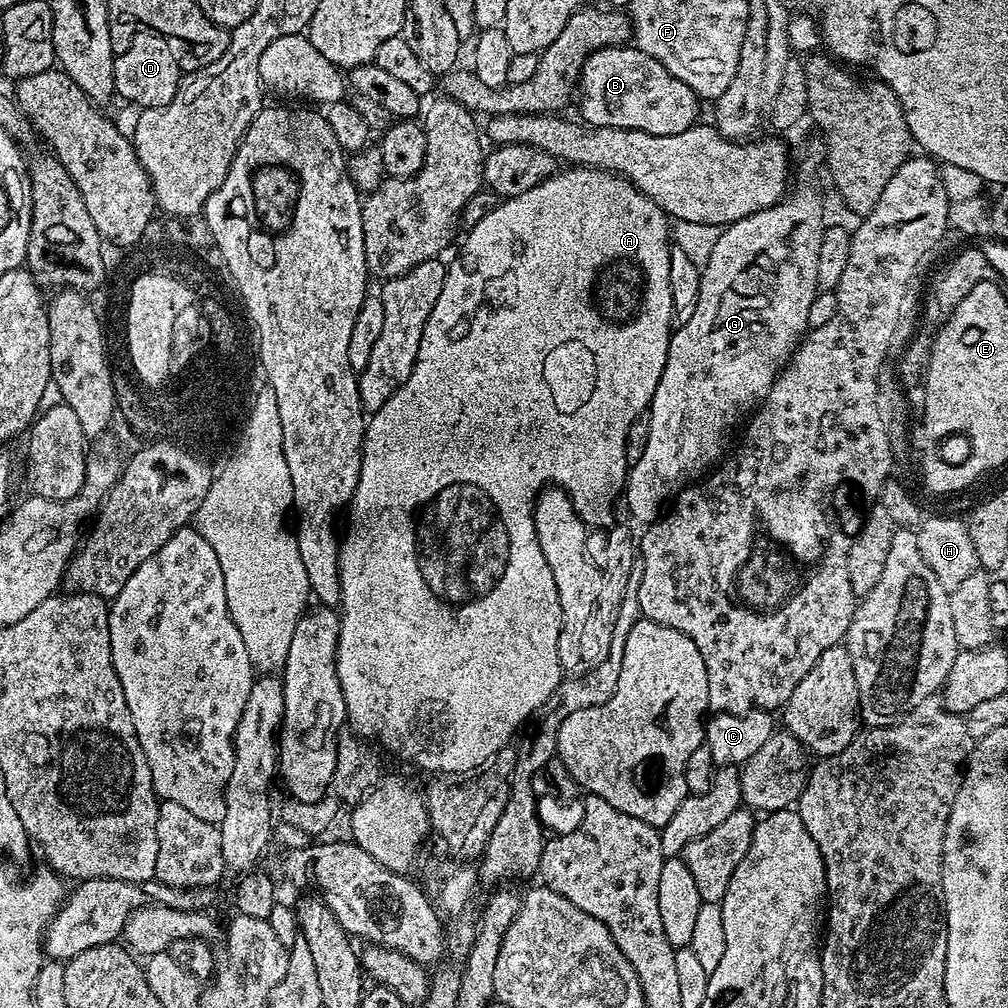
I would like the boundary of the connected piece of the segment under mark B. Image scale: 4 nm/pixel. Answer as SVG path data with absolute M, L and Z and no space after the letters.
M605 46L588 55L588 61L580 72L578 85L578 104L585 125L601 128L629 128L642 130L646 134L665 136L666 134L682 134L682 130L690 130L692 125L701 119L702 101L696 92L686 86L686 82L678 82L658 58L650 58L642 49L635 46Z

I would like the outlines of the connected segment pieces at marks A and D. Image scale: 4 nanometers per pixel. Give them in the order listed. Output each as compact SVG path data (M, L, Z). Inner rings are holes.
M568 166L568 167L565 167L565 168L564 168L564 169L563 169L563 170L557 170L557 171L556 171L556 173L554 173L554 174L553 174L553 175L552 175L552 176L547 176L547 177L546 177L546 178L545 178L545 179L544 179L544 180L543 180L543 182L541 182L541 183L540 183L540 184L539 184L539 185L538 185L538 186L534 186L534 187L533 187L533 188L531 188L531 189L530 189L530 190L526 190L526 194L518 194L518 195L517 195L517 196L510 196L510 197L507 197L507 199L505 199L505 200L504 200L504 201L503 201L503 202L502 202L502 203L501 203L501 204L500 204L500 205L498 205L498 206L497 206L497 208L496 208L496 209L494 209L494 211L492 211L492 212L491 212L491 213L490 213L490 214L486 214L486 218L482 218L482 222L478 222L478 226L474 226L474 227L473 227L473 228L469 228L469 229L467 229L467 232L466 232L466 235L468 235L468 237L466 237L466 238L465 238L465 240L464 240L464 245L462 245L462 246L461 246L461 248L460 248L460 253L458 253L458 254L457 254L457 256L456 256L456 257L454 257L454 258L453 258L453 260L452 260L452 264L451 264L451 260L450 260L450 263L449 263L449 264L448 264L448 265L447 265L447 270L448 270L448 273L447 273L447 274L446 274L446 282L445 282L445 283L444 283L444 285L443 285L443 286L442 286L442 294L438 294L438 302L434 302L434 310L430 310L430 318L426 318L426 326L425 326L425 327L424 327L424 329L423 329L423 330L422 330L422 342L421 342L421 343L420 343L420 345L419 345L419 346L418 346L418 358L417 358L417 359L416 359L416 361L415 361L415 362L414 362L414 370L413 370L413 371L412 371L412 373L411 373L411 374L410 374L410 378L406 378L406 382L405 382L405 383L404 383L404 384L403 384L403 386L402 386L402 387L401 387L401 388L399 388L399 390L397 390L397 391L396 391L396 392L395 392L395 393L394 393L394 394L393 394L393 395L392 395L392 396L391 396L391 397L390 397L390 398L389 398L389 399L388 399L388 401L386 401L386 403L384 403L384 405L383 405L383 406L381 406L381 407L380 407L380 409L378 409L378 410L377 410L377 411L376 411L376 412L374 412L374 413L371 413L371 415L369 415L369 416L368 416L368 417L367 417L367 420L366 420L366 427L365 427L365 430L364 430L364 451L363 451L363 452L361 452L361 453L360 453L360 481L359 481L359 482L358 482L358 486L357 486L357 487L356 487L356 489L355 489L355 490L354 490L354 494L353 494L353 495L352 495L352 503L351 503L351 505L350 505L350 507L349 507L349 508L348 508L348 509L347 509L347 512L346 512L346 515L348 515L348 533L346 533L346 534L345 534L345 536L344 536L344 533L343 533L343 536L342 536L342 539L341 539L341 540L340 540L340 541L339 541L339 544L338 544L338 559L339 559L339 561L340 561L340 603L339 603L339 605L338 605L338 613L339 613L339 616L340 616L340 635L339 635L339 636L338 636L338 638L337 638L337 656L336 656L336 664L337 664L337 674L338 674L338 682L340 682L340 683L341 683L341 688L342 688L342 694L343 694L343 695L344 695L344 696L345 696L345 710L346 710L346 712L347 712L347 719L346 719L346 720L347 720L347 723L348 723L348 724L349 724L349 725L350 725L350 726L351 726L351 723L352 723L352 728L351 728L351 731L352 731L352 732L353 732L353 733L355 733L355 735L357 735L357 736L359 736L359 737L361 737L361 738L363 738L363 739L365 739L365 740L367 740L367 741L369 741L369 742L375 742L375 743L376 743L376 744L377 744L377 745L379 745L379 747L380 747L380 748L381 748L381 749L383 749L383 751L384 751L384 752L385 752L385 753L387 753L387 752L386 752L386 751L388 751L388 752L393 752L393 754L394 754L394 755L396 755L396 756L401 756L401 758L402 758L402 759L404 759L404 760L409 760L409 762L410 762L410 763L412 763L412 764L417 764L417 766L418 766L418 767L420 767L420 768L425 768L425 770L426 770L426 771L428 771L428 772L432 772L432 773L428 773L428 774L448 774L448 773L444 773L444 772L464 772L464 773L460 773L460 774L468 774L468 773L471 773L471 772L472 772L472 771L473 771L473 770L476 770L476 769L479 769L479 768L480 768L480 767L481 767L481 766L484 766L484 765L487 765L487 764L488 764L488 762L489 762L489 761L491 761L491 760L492 760L492 758L493 758L493 757L494 757L494 756L495 756L495 755L496 755L496 753L497 753L497 752L500 752L500 751L501 751L501 750L502 750L502 748L503 748L503 747L506 747L506 746L508 746L508 745L509 745L509 744L510 744L510 741L511 741L511 740L512 740L512 739L510 739L510 738L511 738L511 736L512 736L512 735L514 735L514 734L515 734L515 732L516 732L516 731L518 731L518 730L519 730L519 728L520 728L520 723L522 723L522 722L523 722L523 720L524 720L524 719L526 719L526 718L527 718L527 716L528 716L528 715L530 715L530 714L531 714L531 712L536 712L536 713L539 713L539 712L540 712L540 711L541 711L541 709L543 709L543 707L544 707L544 703L546 703L546 702L547 702L547 701L548 701L548 700L549 700L549 699L550 699L550 697L552 697L552 695L553 695L553 694L554 694L554 690L555 690L555 689L556 689L556 688L557 688L557 686L559 686L559 685L560 685L560 682L561 682L561 679L562 679L562 673L561 673L561 670L560 670L560 659L559 659L559 658L558 658L558 650L559 650L559 649L560 649L560 648L561 648L561 647L562 647L562 629L563 629L563 628L564 628L564 627L565 627L565 605L564 605L564 604L563 604L563 603L561 603L561 602L560 602L560 601L559 601L559 600L558 600L558 586L554 586L554 574L550 574L550 566L546 566L546 558L545 558L545 557L544 557L544 555L543 555L543 554L542 554L542 546L538 546L538 542L537 542L537 541L536 541L536 531L535 531L535 530L534 530L534 518L533 518L533 517L532 517L532 505L533 505L533 504L535 504L535 502L536 502L536 498L537 498L537 496L539 496L539 495L540 495L540 493L541 493L541 491L542 491L542 485L543 485L543 484L544 484L544 483L545 483L545 482L551 482L551 483L552 483L552 484L553 484L553 485L556 485L556 486L559 486L559 487L561 487L561 488L563 488L563 489L564 489L564 491L565 491L565 492L567 492L567 493L568 493L568 496L569 496L569 498L570 498L570 499L571 499L571 500L572 500L572 505L573 505L573 506L574 506L574 510L575 510L575 511L576 511L576 512L577 512L577 513L578 513L578 515L580 515L580 521L581 521L581 522L583 522L583 523L584 523L584 524L585 524L585 525L586 525L586 526L591 526L591 527L592 527L592 528L593 528L593 529L596 529L596 530L603 530L603 529L605 529L605 528L607 528L607 527L609 527L609 525L611 525L611 524L612 524L612 523L613 523L613 520L612 520L612 507L614 507L614 506L615 506L615 504L616 504L616 500L617 500L617 504L618 504L618 501L619 501L619 500L620 500L620 499L621 499L621 496L622 496L622 493L623 493L623 490L624 490L624 486L625 486L625 483L626 483L626 481L627 481L627 478L628 478L628 470L629 470L629 467L630 467L630 466L629 466L629 465L628 465L628 463L627 463L627 462L626 462L626 434L627 434L627 433L628 433L628 431L629 431L629 430L630 430L630 422L634 422L634 418L638 418L638 414L642 414L642 413L643 413L643 412L648 412L648 411L649 411L649 408L650 408L650 405L651 405L651 402L652 402L652 399L653 399L653 398L654 398L654 390L658 390L658 382L659 382L659 381L660 381L660 379L661 379L661 378L662 378L662 370L663 370L663 369L664 369L664 367L665 367L665 366L666 366L666 358L667 358L667 357L668 357L668 343L670 343L670 342L671 342L671 340L672 340L672 333L673 333L673 331L674 331L674 325L673 325L673 322L672 322L672 299L671 299L671 298L670 298L670 254L671 254L671 253L672 253L672 250L673 250L673 245L672 245L672 244L671 244L671 243L670 243L670 220L669 220L669 217L667 217L667 216L665 216L665 215L664 215L664 211L662 211L662 210L661 210L661 209L660 209L660 207L659 207L659 206L657 206L657 204L656 204L656 201L654 201L654 200L651 200L651 199L650 199L650 198L649 198L649 197L648 197L648 196L647 196L647 195L646 195L646 194L642 194L642 193L641 193L641 192L639 192L639 191L638 191L638 190L637 190L637 188L636 188L636 187L634 187L634 186L633 186L633 184L631 184L631 183L630 183L630 181L628 181L628 179L625 179L625 178L624 178L624 177L622 177L622 176L617 176L617 175L616 175L616 173L614 173L614 172L606 172L606 171L604 171L604 169L603 169L603 168L581 168L581 167L579 167L579 166Z
M140 30L140 33L124 48L124 53L114 59L114 86L119 99L137 104L137 109L166 106L174 98L182 83L180 64L172 53L173 45L167 36Z

